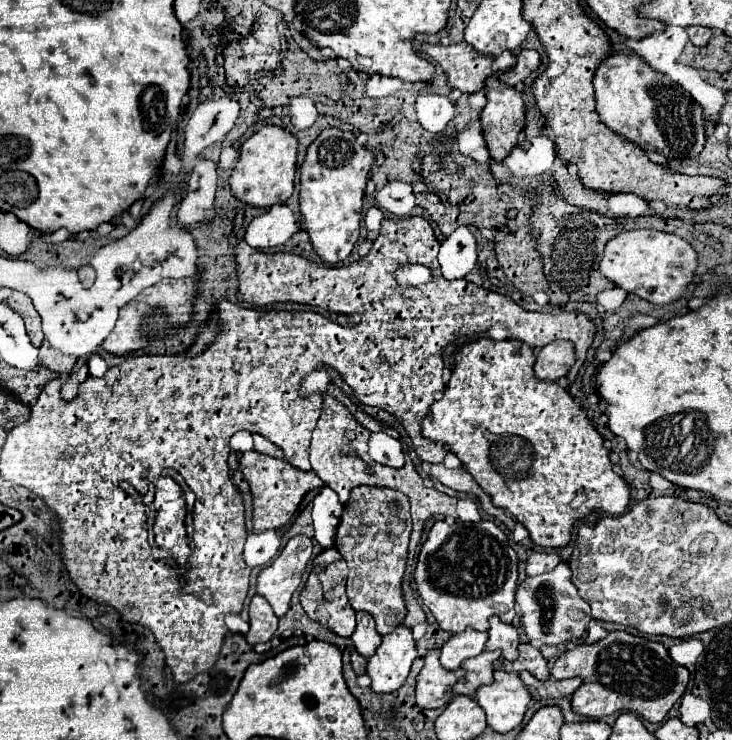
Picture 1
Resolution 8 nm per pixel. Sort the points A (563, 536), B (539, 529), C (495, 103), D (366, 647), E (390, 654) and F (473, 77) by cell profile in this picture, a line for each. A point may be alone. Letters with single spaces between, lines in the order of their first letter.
A B
C
D
E
F

